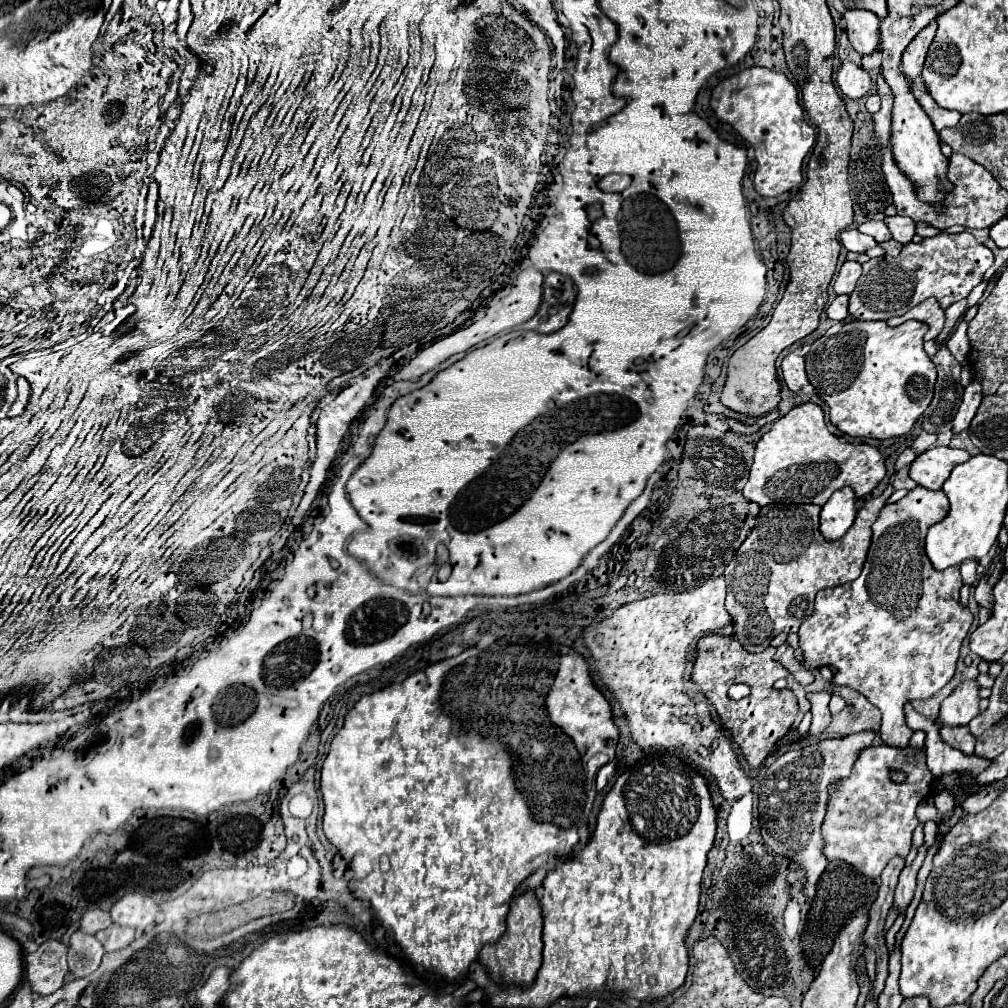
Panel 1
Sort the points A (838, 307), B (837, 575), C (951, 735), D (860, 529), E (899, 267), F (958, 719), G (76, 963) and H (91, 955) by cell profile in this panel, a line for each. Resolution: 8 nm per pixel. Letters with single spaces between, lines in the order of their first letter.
A
B D
C
E
F
G H

